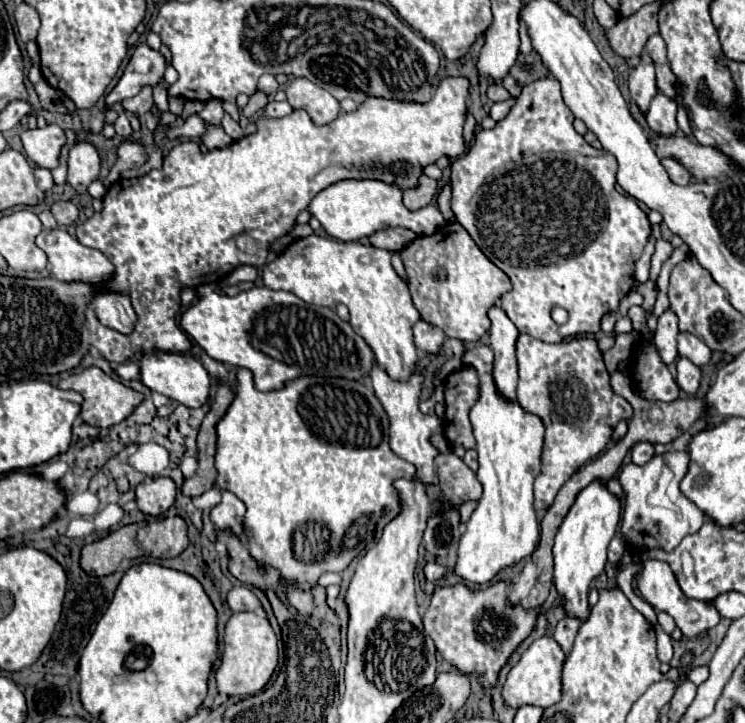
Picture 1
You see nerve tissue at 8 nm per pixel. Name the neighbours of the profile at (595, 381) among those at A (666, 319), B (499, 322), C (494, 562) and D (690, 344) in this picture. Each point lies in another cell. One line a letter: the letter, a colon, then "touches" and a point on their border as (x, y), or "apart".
A: apart
B: touches (515, 347)
C: touches (541, 449)
D: apart

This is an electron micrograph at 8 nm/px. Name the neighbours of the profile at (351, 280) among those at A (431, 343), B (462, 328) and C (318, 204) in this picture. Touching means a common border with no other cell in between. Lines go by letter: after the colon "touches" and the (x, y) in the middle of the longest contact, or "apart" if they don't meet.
A: touches (413, 335)
B: touches (412, 301)
C: touches (340, 239)

